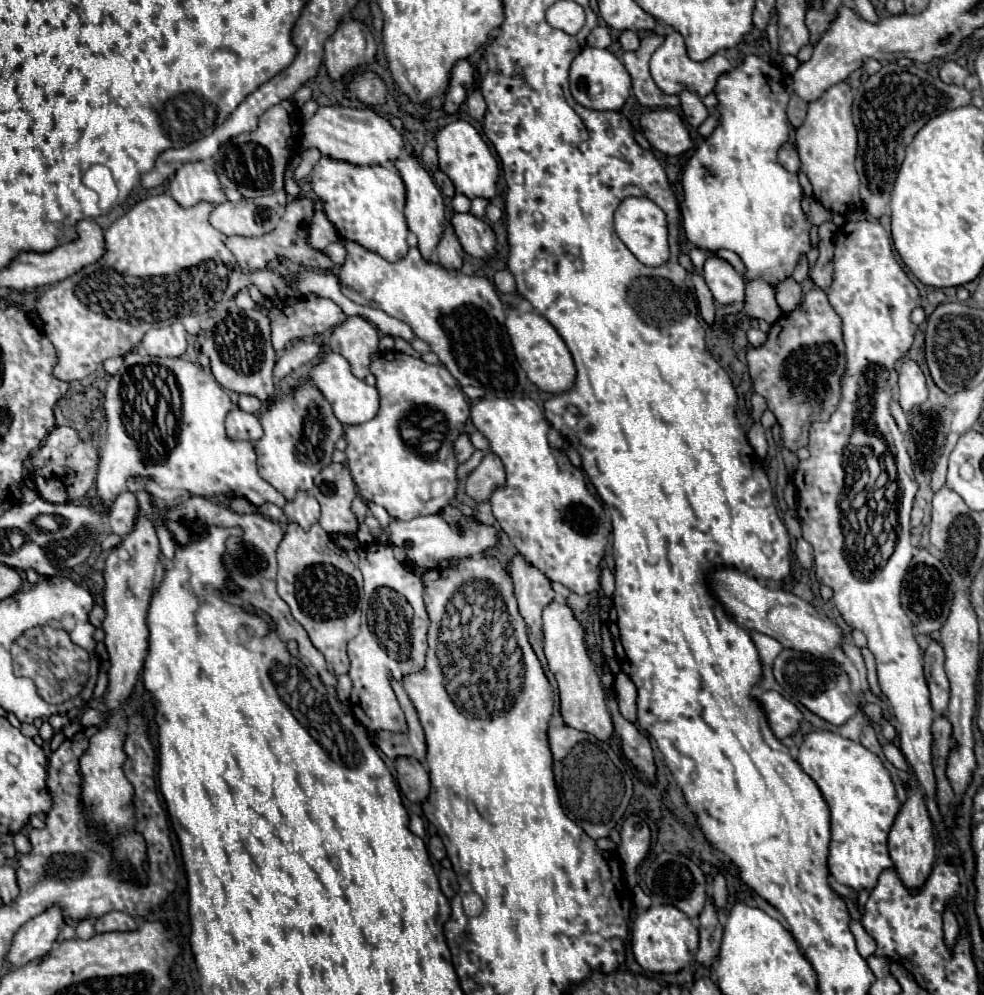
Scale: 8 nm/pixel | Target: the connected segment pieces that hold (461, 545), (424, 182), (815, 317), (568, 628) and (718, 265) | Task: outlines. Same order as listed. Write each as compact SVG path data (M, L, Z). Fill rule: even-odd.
M440 514L418 516L418 518L408 520L408 522L394 520L388 530L390 530L390 540L388 542L406 548L408 558L420 570L436 568L442 560L462 560L462 558L480 556L480 554L484 554L490 548L496 548L500 544L500 530L496 530L494 526L482 524L474 518L464 518L464 528L460 532L450 528L450 524Z
M402 156L402 158L398 158L396 168L402 174L404 184L406 184L406 208L404 208L404 212L406 212L408 228L418 238L418 250L420 250L420 254L426 258L426 262L432 262L432 254L434 254L434 250L438 246L438 238L442 238L442 222L446 222L444 196L438 190L438 186L434 184L432 174L428 170L424 170L414 156Z
M812 288L802 304L778 318L768 332L768 340L748 350L750 378L758 394L768 402L778 424L782 426L782 446L796 450L802 426L810 422L826 422L842 400L842 378L846 374L846 354L842 340L842 320L830 306L820 288Z
M550 602L544 612L544 654L554 674L560 690L560 714L564 724L588 734L594 734L600 742L608 742L614 734L614 724L606 706L606 694L602 690L596 668L592 668L592 660L584 642L584 628L574 618L572 610L560 602Z
M716 254L708 256L704 264L704 278L712 296L720 304L744 300L744 280L724 258L718 258Z

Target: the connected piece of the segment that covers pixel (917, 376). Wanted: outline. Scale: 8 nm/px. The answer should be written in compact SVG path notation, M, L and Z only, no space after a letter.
M904 360L900 364L900 394L898 394L898 402L900 406L908 412L914 406L926 402L928 398L928 386L926 386L926 378L924 372L920 370L920 366L914 360Z

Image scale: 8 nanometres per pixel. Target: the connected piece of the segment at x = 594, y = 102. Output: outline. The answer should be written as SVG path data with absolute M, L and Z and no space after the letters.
M586 46L572 62L570 92L586 108L592 110L620 110L630 94L630 76L624 64L608 50Z

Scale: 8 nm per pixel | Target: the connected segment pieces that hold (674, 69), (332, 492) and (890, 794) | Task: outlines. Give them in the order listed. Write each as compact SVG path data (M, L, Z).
M678 32L668 34L666 40L664 40L664 44L652 54L652 60L650 60L650 74L652 74L654 82L658 84L658 88L662 92L666 92L666 94L680 94L682 90L690 90L690 92L698 94L700 98L706 96L706 94L710 94L714 90L714 86L716 86L718 74L728 72L730 68L732 68L730 62L722 54L712 54L704 62L690 60L690 56L686 54L682 36Z
M332 462L316 476L314 484L316 488L312 490L312 496L316 496L322 506L320 526L328 534L356 534L358 520L350 508L356 498L356 486L350 478L348 466Z
M814 730L804 736L798 750L798 764L818 784L826 804L830 806L830 874L840 884L854 890L872 890L880 872L892 866L886 840L900 810L888 770L882 760L860 742L848 740L830 730Z

